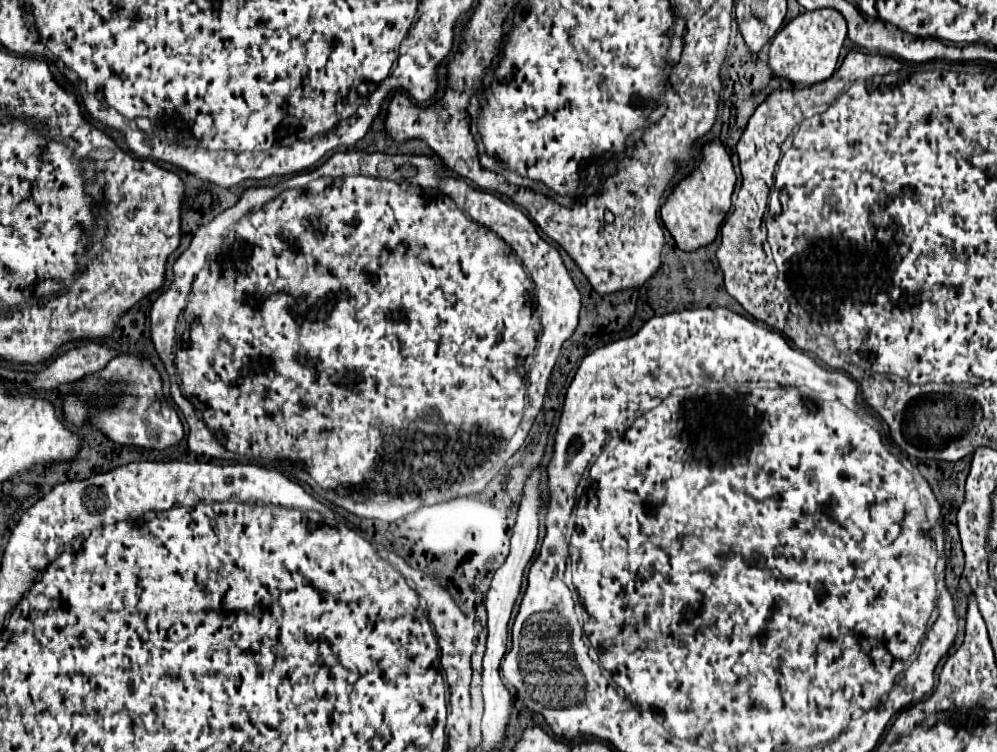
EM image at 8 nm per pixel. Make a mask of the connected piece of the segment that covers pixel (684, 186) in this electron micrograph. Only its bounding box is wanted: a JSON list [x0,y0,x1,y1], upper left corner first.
[661,140,735,252]

